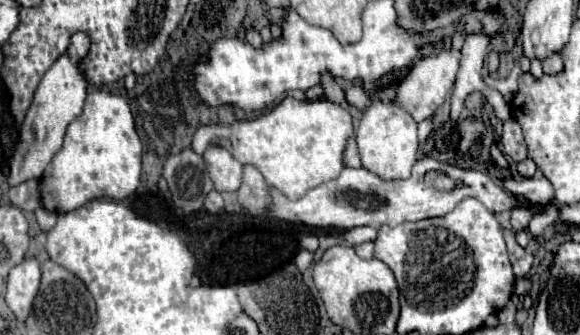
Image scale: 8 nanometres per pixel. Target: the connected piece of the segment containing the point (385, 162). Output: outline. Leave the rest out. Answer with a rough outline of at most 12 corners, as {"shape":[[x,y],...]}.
{"shape":[[371,101],[357,127],[365,169],[409,177],[417,121],[395,101]]}

